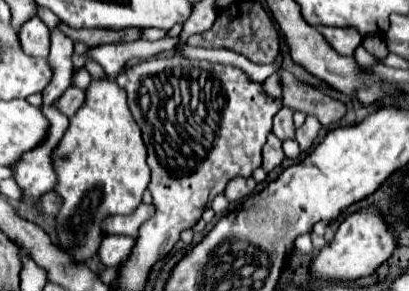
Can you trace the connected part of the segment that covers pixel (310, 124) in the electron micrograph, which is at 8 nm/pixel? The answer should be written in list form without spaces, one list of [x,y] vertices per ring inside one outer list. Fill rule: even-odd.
[[[307,116],[305,124],[295,130],[295,140],[299,142],[299,148],[301,148],[301,150],[309,150],[311,144],[313,144],[313,140],[317,138],[319,130],[321,130],[319,120],[317,120],[315,116]]]

